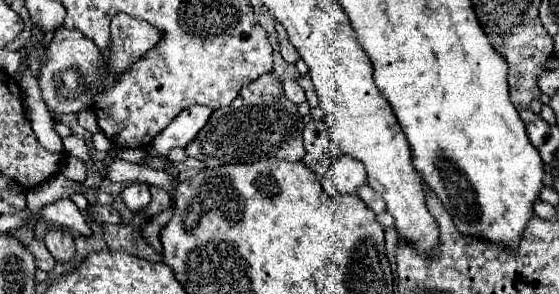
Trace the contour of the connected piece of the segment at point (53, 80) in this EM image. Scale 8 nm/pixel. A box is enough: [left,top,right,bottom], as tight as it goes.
[38,29,102,115]

